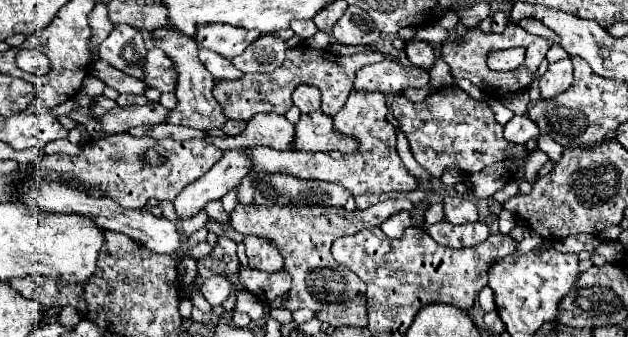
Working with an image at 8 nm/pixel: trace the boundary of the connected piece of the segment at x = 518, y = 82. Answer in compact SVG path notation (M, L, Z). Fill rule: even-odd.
M510 23L504 29L504 33L500 33L500 35L482 33L480 29L468 29L462 39L464 39L462 43L444 43L442 45L442 59L450 65L450 73L454 77L470 79L476 87L480 87L484 93L488 93L494 99L500 99L500 97L506 97L506 95L512 95L512 93L518 93L518 91L526 91L526 87L532 83L532 77L534 77L538 65L546 57L546 51L552 47L552 41L548 41L544 37L530 35L520 25L514 25L514 23ZM520 45L526 49L526 61L518 69L504 73L504 71L490 71L486 67L486 55L490 51L508 49L508 47L520 47Z

